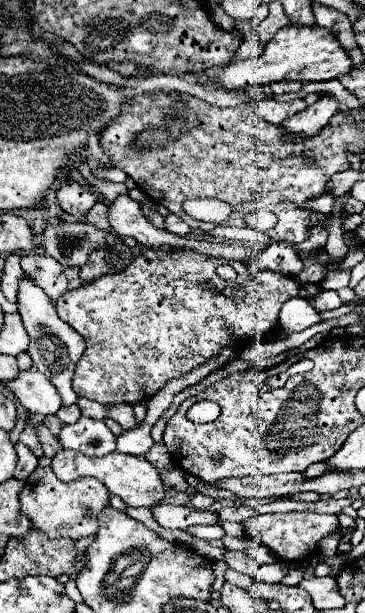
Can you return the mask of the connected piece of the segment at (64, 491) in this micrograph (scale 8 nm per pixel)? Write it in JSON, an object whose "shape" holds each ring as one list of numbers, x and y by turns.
{"shape":[[38,466,20,490,20,506,30,522,36,524,46,536,68,536,74,540,86,538,98,530,98,514,108,506,108,490,100,480,78,478,72,482,60,482,50,468]]}

